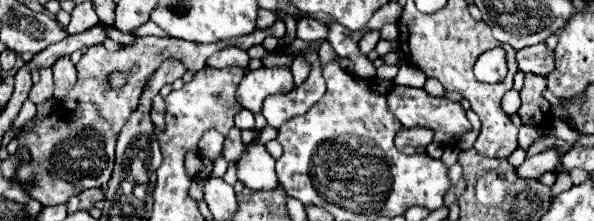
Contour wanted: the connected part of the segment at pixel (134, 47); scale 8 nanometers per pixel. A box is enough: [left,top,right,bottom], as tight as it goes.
[16,19,286,205]

